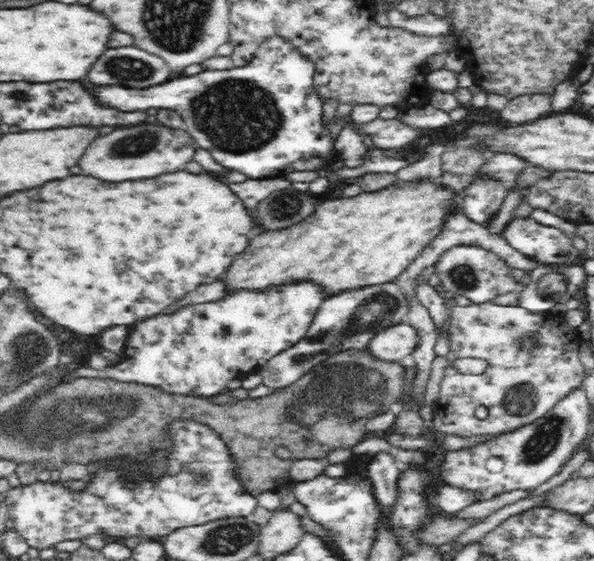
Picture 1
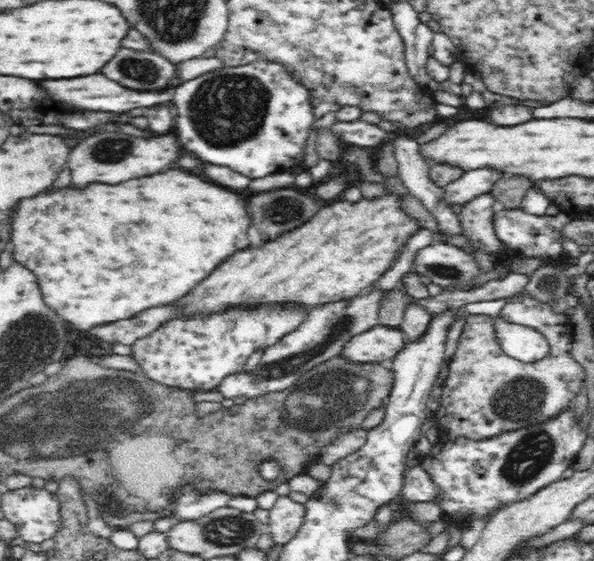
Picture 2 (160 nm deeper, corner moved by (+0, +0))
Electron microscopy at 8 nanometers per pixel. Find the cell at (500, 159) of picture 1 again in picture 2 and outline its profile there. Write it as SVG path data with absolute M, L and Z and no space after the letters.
M480 168L480 170L468 170L464 172L460 180L455 180L445 187L446 197L451 206L464 205L480 196L491 192L493 187L504 178L504 172L496 168Z

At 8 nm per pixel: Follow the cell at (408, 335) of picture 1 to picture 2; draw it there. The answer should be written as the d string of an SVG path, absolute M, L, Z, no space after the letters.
M379 325L363 334L352 336L339 356L348 357L352 361L389 365L406 344L407 338L399 326Z

